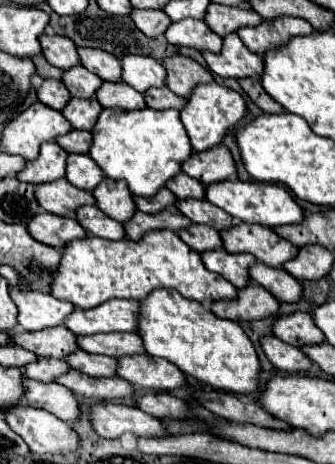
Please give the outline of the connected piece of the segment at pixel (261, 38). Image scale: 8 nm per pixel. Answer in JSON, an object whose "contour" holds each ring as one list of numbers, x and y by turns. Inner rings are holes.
{"contour":[[279,17,273,21,261,21,257,27,243,27,237,31,241,41,257,55,265,55,269,49,277,49,289,43,291,37,311,35,313,27,305,19]]}

